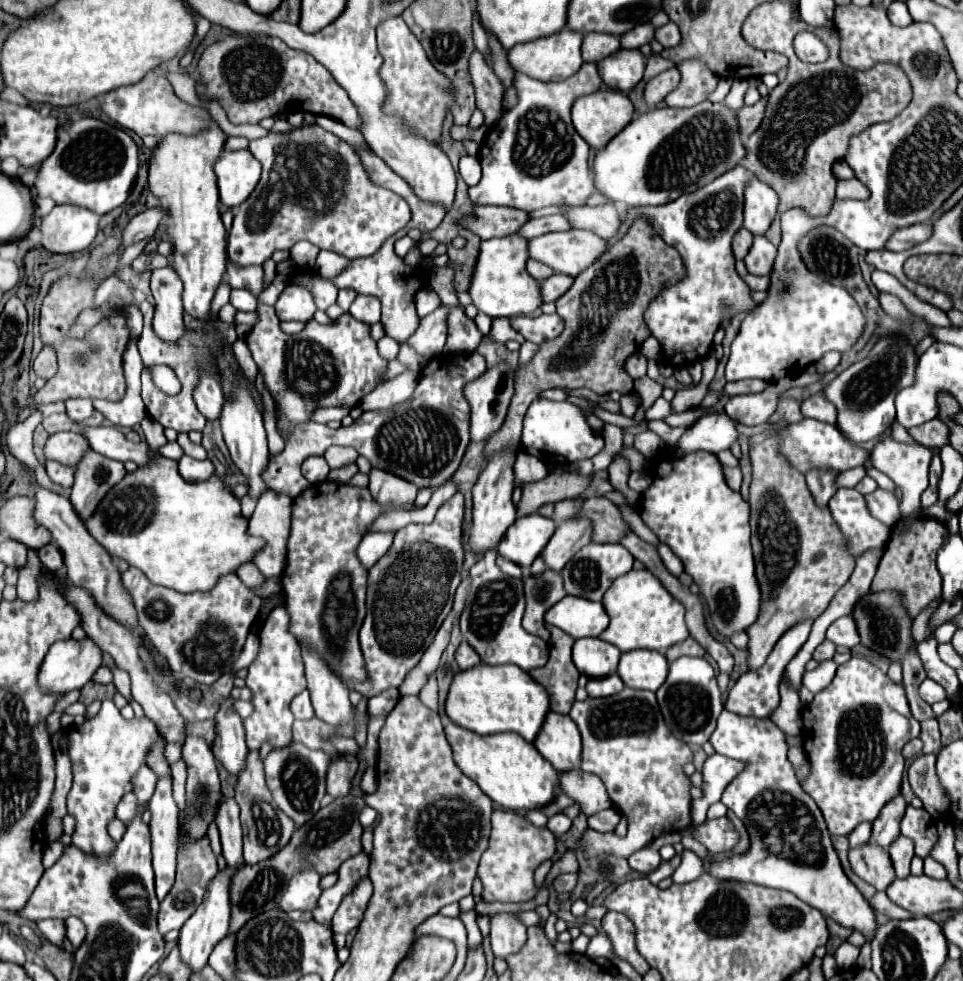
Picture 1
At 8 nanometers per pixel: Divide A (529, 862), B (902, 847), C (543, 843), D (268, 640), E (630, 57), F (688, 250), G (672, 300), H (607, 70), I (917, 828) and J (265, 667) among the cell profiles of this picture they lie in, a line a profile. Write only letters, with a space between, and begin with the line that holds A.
A C
B
D J
E H
F G
I

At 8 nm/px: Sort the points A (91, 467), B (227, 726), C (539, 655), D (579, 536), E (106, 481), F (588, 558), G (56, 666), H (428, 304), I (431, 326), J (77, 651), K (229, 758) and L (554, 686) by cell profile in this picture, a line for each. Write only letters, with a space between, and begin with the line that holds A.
A E
B K
C
D
F
G J
H
I
L

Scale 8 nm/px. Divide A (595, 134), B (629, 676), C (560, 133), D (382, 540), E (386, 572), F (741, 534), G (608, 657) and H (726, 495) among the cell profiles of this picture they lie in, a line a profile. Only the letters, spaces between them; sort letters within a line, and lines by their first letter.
A
B
C
D
E
F H
G

